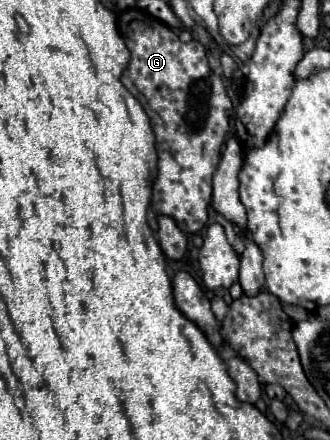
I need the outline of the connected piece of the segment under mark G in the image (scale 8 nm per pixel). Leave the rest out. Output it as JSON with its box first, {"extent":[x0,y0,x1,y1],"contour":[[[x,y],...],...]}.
{"extent":[121,16,233,232],"contour":[[[153,16],[131,20],[121,34],[131,52],[131,62],[121,76],[121,82],[141,102],[143,110],[151,118],[151,128],[157,138],[155,146],[159,154],[159,174],[153,184],[153,192],[159,196],[159,202],[153,202],[153,208],[159,214],[173,216],[183,232],[199,232],[209,220],[213,174],[217,168],[211,156],[203,152],[203,144],[211,134],[211,130],[217,130],[217,136],[227,136],[229,114],[233,108],[231,100],[227,96],[223,80],[209,68],[207,52],[201,42],[189,42],[189,44],[181,42],[167,24],[155,20]]]}

